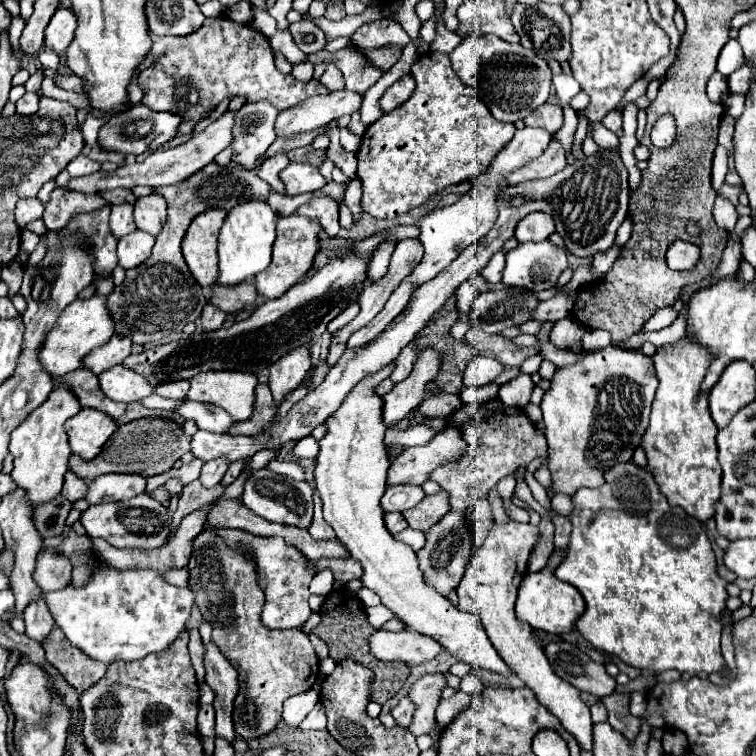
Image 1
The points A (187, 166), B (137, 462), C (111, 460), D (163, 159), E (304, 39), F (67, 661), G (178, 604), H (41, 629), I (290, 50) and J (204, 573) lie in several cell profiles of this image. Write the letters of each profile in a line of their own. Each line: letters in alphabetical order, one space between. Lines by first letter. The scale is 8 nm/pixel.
A D
B C
E
F
G
H
I
J

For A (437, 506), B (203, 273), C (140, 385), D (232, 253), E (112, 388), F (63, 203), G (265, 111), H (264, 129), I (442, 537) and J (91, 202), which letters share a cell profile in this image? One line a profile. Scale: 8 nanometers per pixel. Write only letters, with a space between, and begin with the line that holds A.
A
B
C E
D
F J
G H
I

